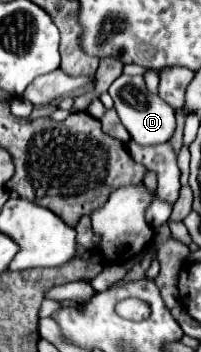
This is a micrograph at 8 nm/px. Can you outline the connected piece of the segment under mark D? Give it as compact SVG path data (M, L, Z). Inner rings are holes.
M121 75L115 79L109 87L109 95L115 101L115 111L119 119L123 121L125 129L129 131L131 139L139 145L157 145L157 143L167 143L169 137L175 131L175 109L171 109L159 95L147 91L145 81L141 75L129 77Z

